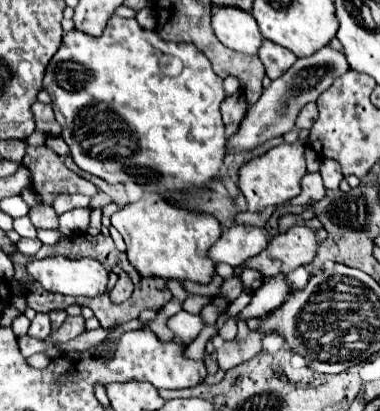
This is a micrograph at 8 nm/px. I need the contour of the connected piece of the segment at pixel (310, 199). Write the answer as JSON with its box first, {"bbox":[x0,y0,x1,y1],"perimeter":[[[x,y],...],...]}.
{"bbox":[289,173,325,205],"perimeter":[[[307,173],[303,177],[303,183],[301,183],[303,191],[299,197],[291,199],[289,205],[309,205],[309,203],[315,203],[317,199],[323,199],[325,197],[325,187],[323,187],[323,179],[319,173]]]}

